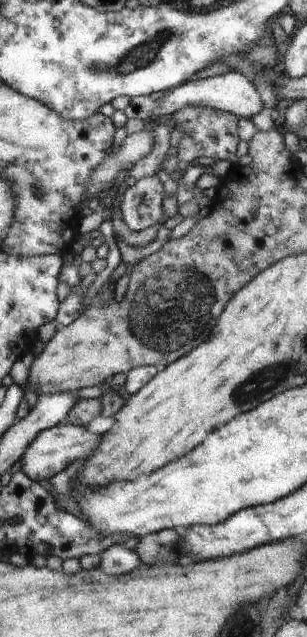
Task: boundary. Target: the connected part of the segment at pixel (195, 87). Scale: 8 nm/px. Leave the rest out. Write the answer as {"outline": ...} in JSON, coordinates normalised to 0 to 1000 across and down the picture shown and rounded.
{"outline":[[[752,110],[730,118],[609,129],[593,135],[567,138],[564,143],[544,144],[534,152],[511,157],[498,151],[479,149],[433,152],[404,177],[414,185],[459,185],[459,188],[489,195],[508,185],[524,185],[524,182],[544,182],[544,179],[557,182],[573,173],[590,173],[599,166],[664,166],[814,187],[850,176],[857,160],[827,132],[805,126],[792,115]]]}

